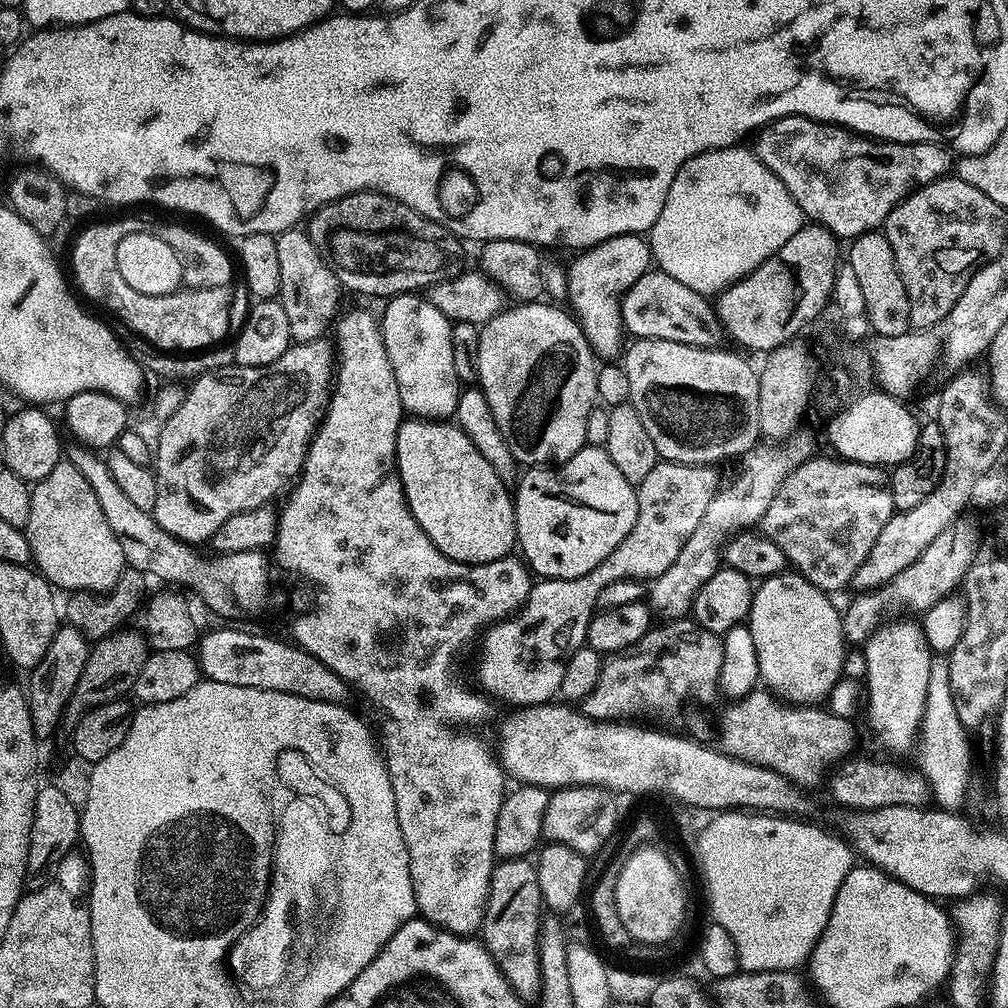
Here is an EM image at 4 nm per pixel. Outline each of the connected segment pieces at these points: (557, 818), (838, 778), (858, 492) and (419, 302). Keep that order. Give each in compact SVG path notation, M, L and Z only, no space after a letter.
M577 785L570 788L561 788L553 791L546 806L546 818L544 819L545 841L553 844L565 844L570 850L580 853L581 856L591 857L591 852L596 852L612 836L616 828L615 795L599 785Z
M854 756L837 763L829 780L828 788L833 800L851 811L872 811L874 809L889 808L892 805L910 805L915 807L923 803L927 797L927 781L921 773L910 772L894 764L882 764L866 758Z
M816 456L803 461L797 468L792 471L782 482L782 486L774 494L774 498L770 502L770 506L766 510L766 514L760 519L758 528L763 535L770 538L770 542L774 542L774 546L778 546L778 550L782 550L785 561L801 576L807 578L814 586L818 586L823 592L829 594L837 594L845 587L851 585L854 574L858 574L858 570L870 558L870 550L874 550L874 542L878 542L878 534L882 534L882 526L886 526L886 522L890 522L893 514L892 491L888 488L889 477L886 475L883 467L875 464L859 464L853 460L841 460L828 456Z
M420 294L394 296L385 304L378 323L405 413L436 420L455 417L462 381L454 370L453 322Z

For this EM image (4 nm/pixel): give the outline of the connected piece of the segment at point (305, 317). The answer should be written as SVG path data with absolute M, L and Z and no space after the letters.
M299 227L287 228L276 236L278 246L278 278L282 310L286 310L286 319L290 322L290 334L293 341L305 344L321 339L324 331L333 327L340 308L340 280L332 272L332 267L318 254L310 242L307 231Z

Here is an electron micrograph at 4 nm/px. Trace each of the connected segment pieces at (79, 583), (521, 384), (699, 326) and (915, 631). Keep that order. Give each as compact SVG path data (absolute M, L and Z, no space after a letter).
M64 458L31 489L26 535L40 574L57 589L68 588L69 593L106 592L113 588L124 573L124 555L110 522L106 522L106 514L102 514L102 506L98 506L98 497L90 490L90 482Z
M520 302L515 305L517 308L507 307L493 320L480 328L478 338L478 358L476 359L476 375L478 386L486 394L486 402L490 402L490 410L494 410L494 422L502 430L502 434L512 447L512 453L520 466L555 466L563 464L564 461L574 458L580 448L586 444L586 418L590 418L590 410L597 407L596 400L596 363L598 357L588 345L588 339L580 328L580 322L575 315L563 312L563 307L552 302Z
M649 270L630 286L620 302L624 332L638 340L665 340L682 342L686 346L715 348L721 343L722 329L709 297L690 290L678 278L659 270Z
M902 622L902 624L892 624L880 629L868 640L867 644L863 645L862 652L864 652L864 672L868 675L868 688L866 684L866 708L868 704L868 724L872 727L872 732L874 735L880 739L880 744L884 748L889 748L892 752L904 752L908 747L915 745L917 743L918 737L920 735L921 724L924 721L924 711L926 710L926 694L928 693L928 687L930 686L930 670L934 663L934 654L932 650L928 647L926 638L924 637L924 629L919 623L916 624L904 624L908 622Z

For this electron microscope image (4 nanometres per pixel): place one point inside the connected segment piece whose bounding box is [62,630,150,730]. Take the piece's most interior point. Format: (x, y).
(113, 665)

